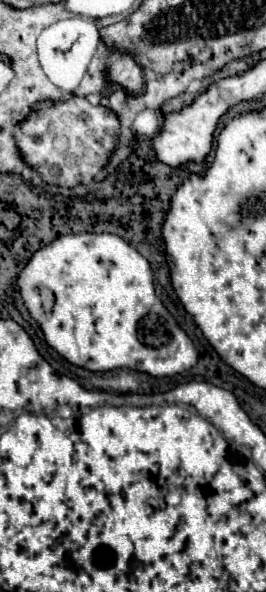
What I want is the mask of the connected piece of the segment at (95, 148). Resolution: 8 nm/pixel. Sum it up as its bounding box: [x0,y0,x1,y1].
[16,96,118,186]

